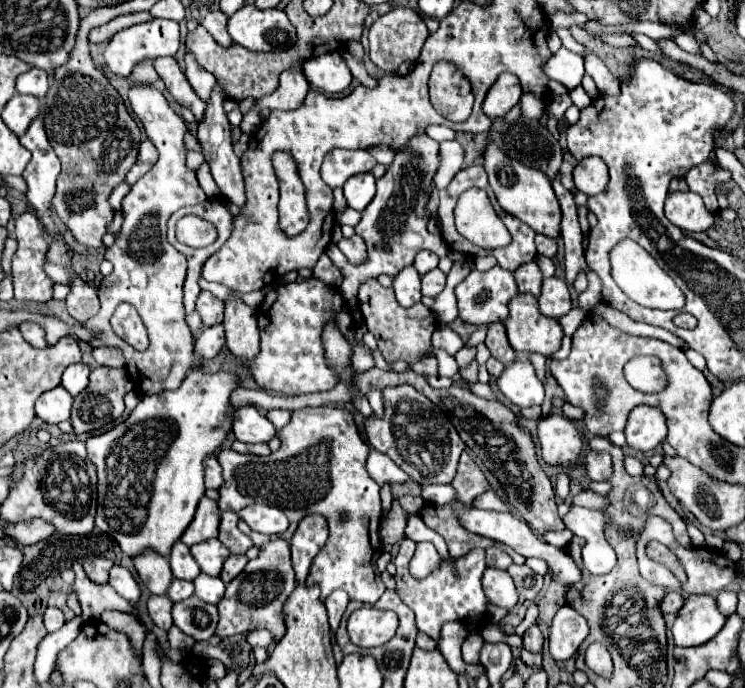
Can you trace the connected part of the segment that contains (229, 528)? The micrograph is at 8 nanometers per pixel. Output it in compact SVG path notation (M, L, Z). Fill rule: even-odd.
M223 512L221 514L221 526L219 526L219 540L231 550L231 554L245 554L253 542L249 536L245 536L239 528L237 528L237 514L231 512Z

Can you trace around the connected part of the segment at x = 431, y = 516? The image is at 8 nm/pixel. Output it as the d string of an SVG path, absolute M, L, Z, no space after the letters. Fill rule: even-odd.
M425 506L421 511L421 518L429 528L433 528L437 534L441 534L445 538L451 556L467 554L471 548L497 546L497 542L493 542L489 538L477 536L477 534L467 534L463 530L463 526L457 522L451 508L447 508L447 506L445 508Z

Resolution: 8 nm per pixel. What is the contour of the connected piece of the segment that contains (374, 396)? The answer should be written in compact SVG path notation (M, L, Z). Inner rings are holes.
M371 388L371 392L367 394L367 398L369 398L369 404L371 404L373 412L377 416L383 416L383 398L381 398L381 392L377 388Z

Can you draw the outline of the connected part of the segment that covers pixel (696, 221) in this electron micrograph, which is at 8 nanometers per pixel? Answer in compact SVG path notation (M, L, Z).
M669 192L665 216L685 232L705 232L715 224L715 214L707 212L695 192Z

